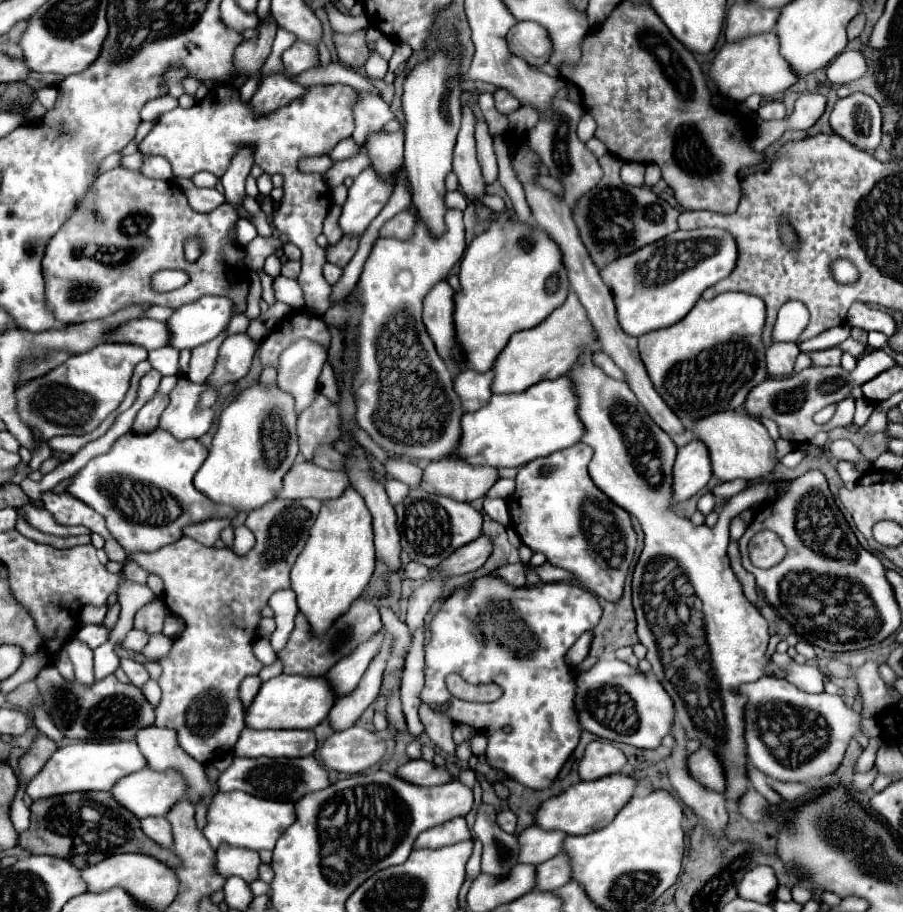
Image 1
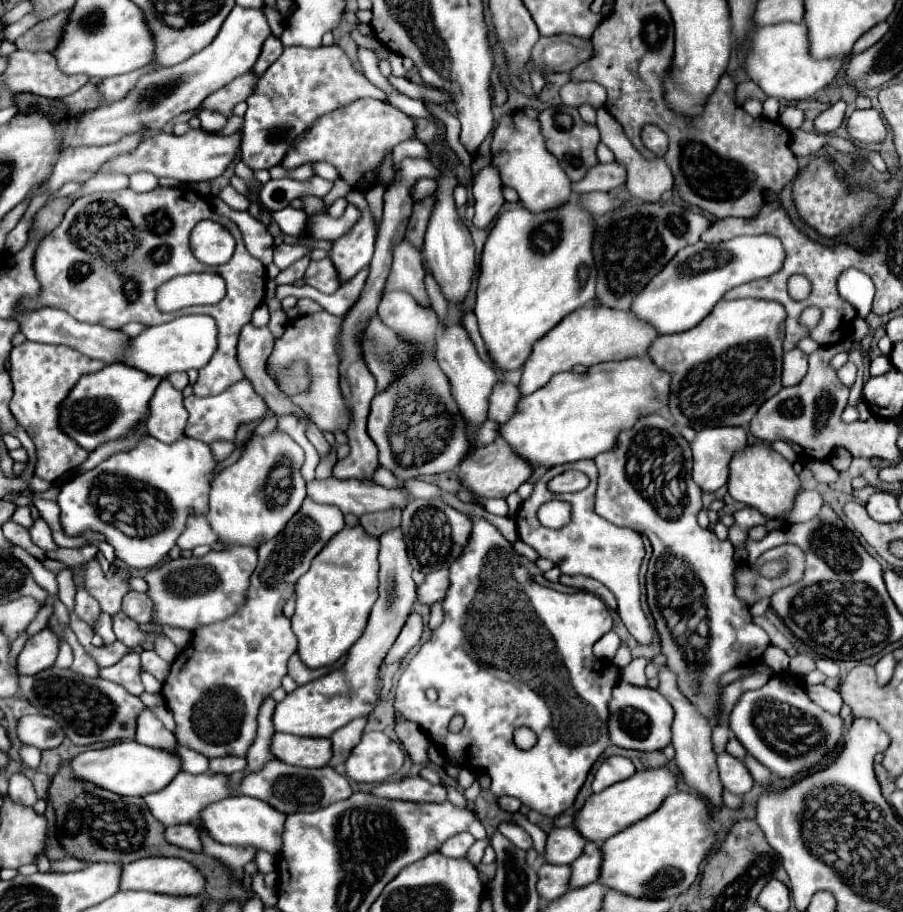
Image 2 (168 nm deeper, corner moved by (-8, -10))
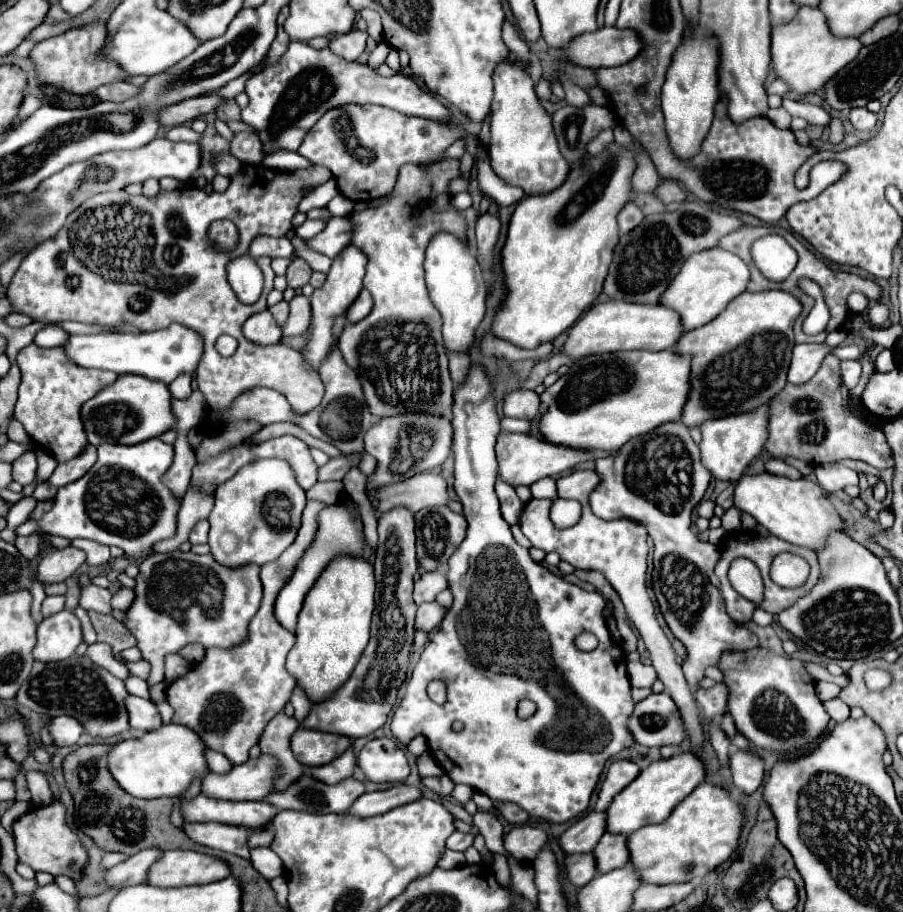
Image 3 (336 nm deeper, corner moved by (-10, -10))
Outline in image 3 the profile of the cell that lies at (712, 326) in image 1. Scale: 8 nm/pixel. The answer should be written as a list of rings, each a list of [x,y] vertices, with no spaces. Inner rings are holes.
[[[771,289],[771,291],[763,291],[763,293],[745,291],[739,297],[735,297],[717,319],[713,319],[711,323],[707,323],[703,327],[687,331],[673,347],[673,351],[677,351],[677,353],[693,357],[691,395],[683,409],[681,421],[687,427],[693,427],[693,425],[701,425],[707,419],[753,411],[753,409],[761,407],[763,403],[771,401],[787,383],[787,369],[791,363],[791,351],[795,347],[793,325],[795,325],[797,317],[801,315],[801,309],[803,309],[803,305],[799,303],[799,299],[781,289]]]

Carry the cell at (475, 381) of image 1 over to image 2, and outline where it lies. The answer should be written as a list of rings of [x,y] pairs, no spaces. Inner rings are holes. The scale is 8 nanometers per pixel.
[[[497,381],[493,387],[493,393],[489,397],[489,411],[487,411],[487,419],[495,421],[495,423],[505,423],[509,419],[509,415],[515,413],[515,403],[519,399],[519,389],[513,383],[503,383]]]

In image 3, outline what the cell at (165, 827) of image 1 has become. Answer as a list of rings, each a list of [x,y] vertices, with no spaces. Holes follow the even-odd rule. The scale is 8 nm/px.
[[[185,823],[183,831],[199,845],[249,859],[247,827],[227,827],[227,823]]]

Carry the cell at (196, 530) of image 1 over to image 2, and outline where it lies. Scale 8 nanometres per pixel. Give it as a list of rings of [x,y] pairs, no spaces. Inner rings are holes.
[[[193,515],[187,521],[187,529],[177,539],[177,547],[181,551],[193,551],[197,545],[215,545],[217,535],[213,535],[213,529],[209,527],[207,519],[201,515]]]

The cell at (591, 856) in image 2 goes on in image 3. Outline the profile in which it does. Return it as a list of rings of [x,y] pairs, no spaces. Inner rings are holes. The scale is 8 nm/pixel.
[[[607,833],[601,837],[599,845],[593,851],[597,859],[599,873],[607,873],[613,869],[619,869],[629,863],[629,851],[627,851],[627,837],[625,835],[613,835]]]

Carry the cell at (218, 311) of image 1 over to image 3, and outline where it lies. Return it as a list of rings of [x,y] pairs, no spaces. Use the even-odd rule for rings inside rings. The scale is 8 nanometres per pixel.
[[[173,323],[163,331],[151,333],[97,333],[97,335],[69,335],[67,343],[61,345],[67,359],[83,369],[103,369],[113,373],[135,373],[155,381],[171,383],[181,373],[193,373],[203,353],[203,339],[199,333]]]

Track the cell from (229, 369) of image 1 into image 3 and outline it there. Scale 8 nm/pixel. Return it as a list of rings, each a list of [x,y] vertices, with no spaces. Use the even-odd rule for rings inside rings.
[[[269,309],[251,315],[243,325],[243,333],[249,341],[253,341],[257,345],[277,343],[281,339],[281,329],[279,329],[277,321],[273,319],[273,315],[269,313]]]

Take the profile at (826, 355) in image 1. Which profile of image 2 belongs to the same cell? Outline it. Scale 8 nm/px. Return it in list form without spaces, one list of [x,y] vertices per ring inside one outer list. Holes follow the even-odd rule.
[[[847,361],[839,371],[837,371],[837,377],[839,377],[839,381],[843,383],[843,385],[847,385],[847,387],[851,387],[853,385],[853,381],[855,381],[855,375],[857,375],[857,367],[851,363],[851,361]]]

